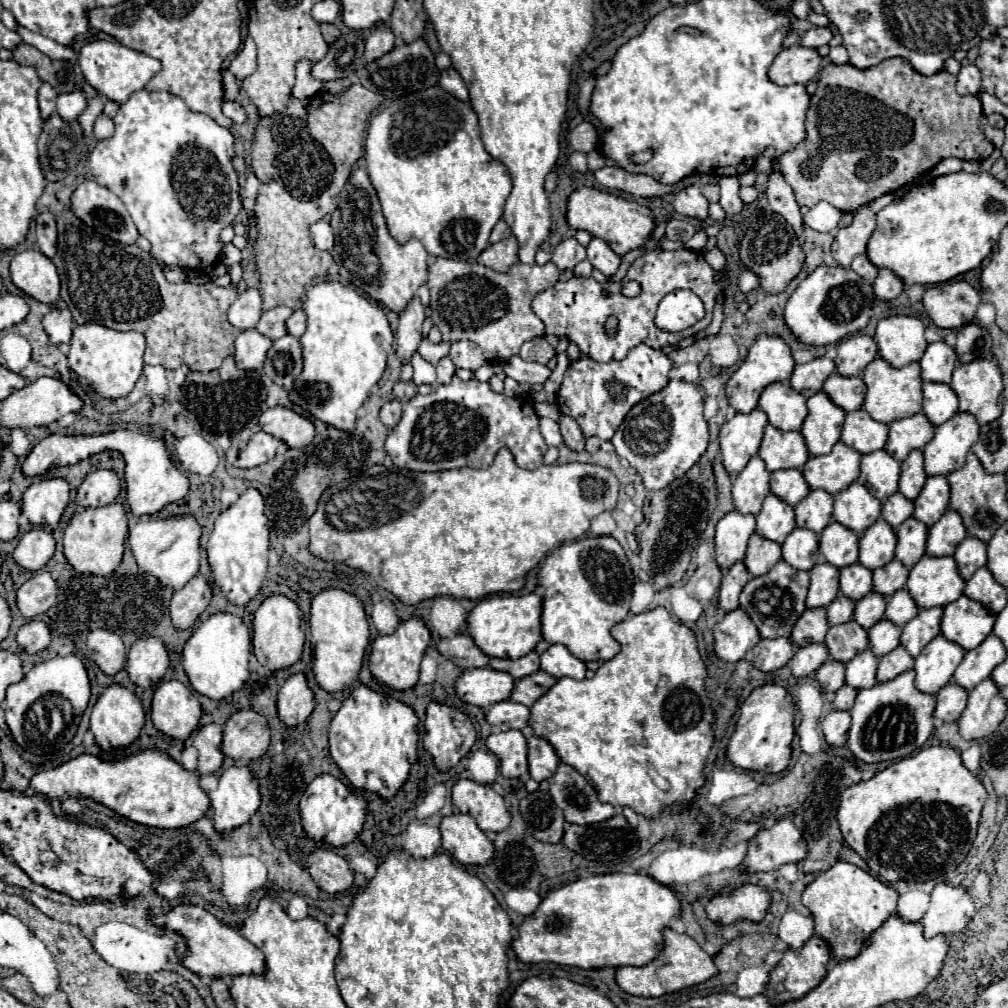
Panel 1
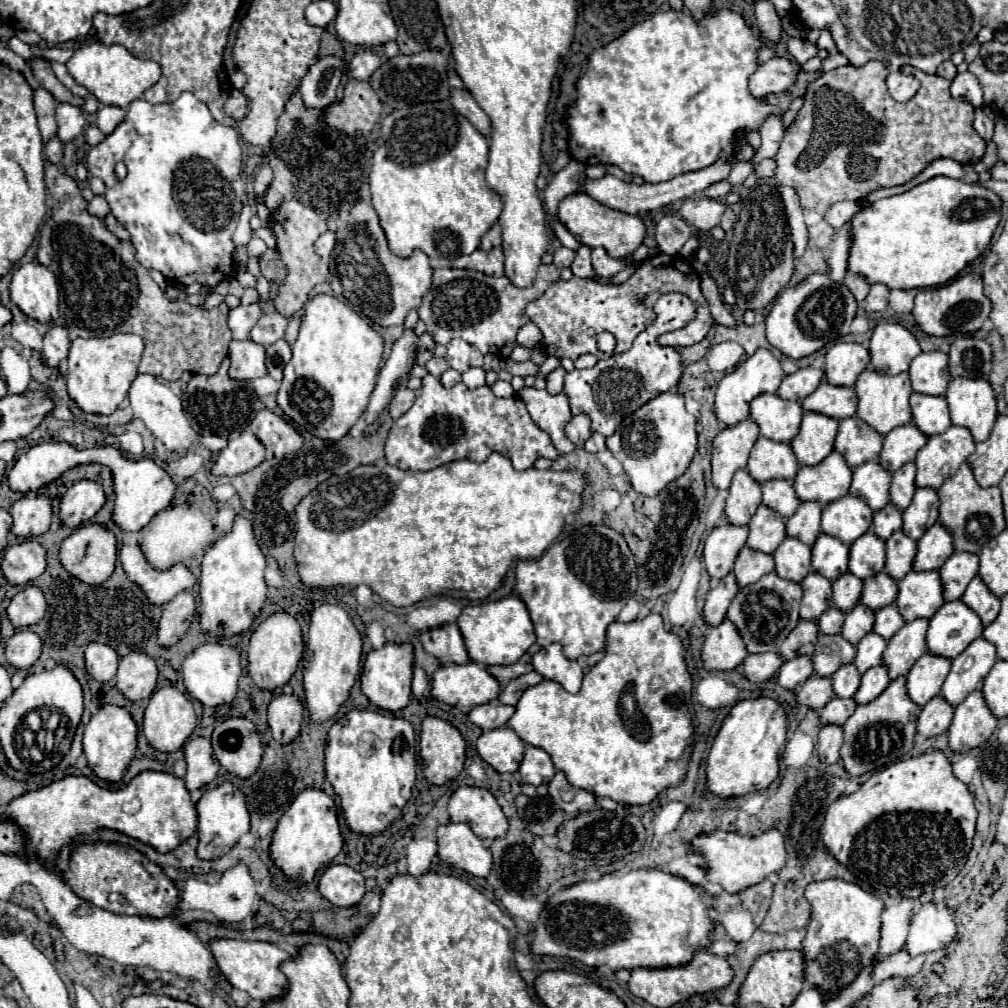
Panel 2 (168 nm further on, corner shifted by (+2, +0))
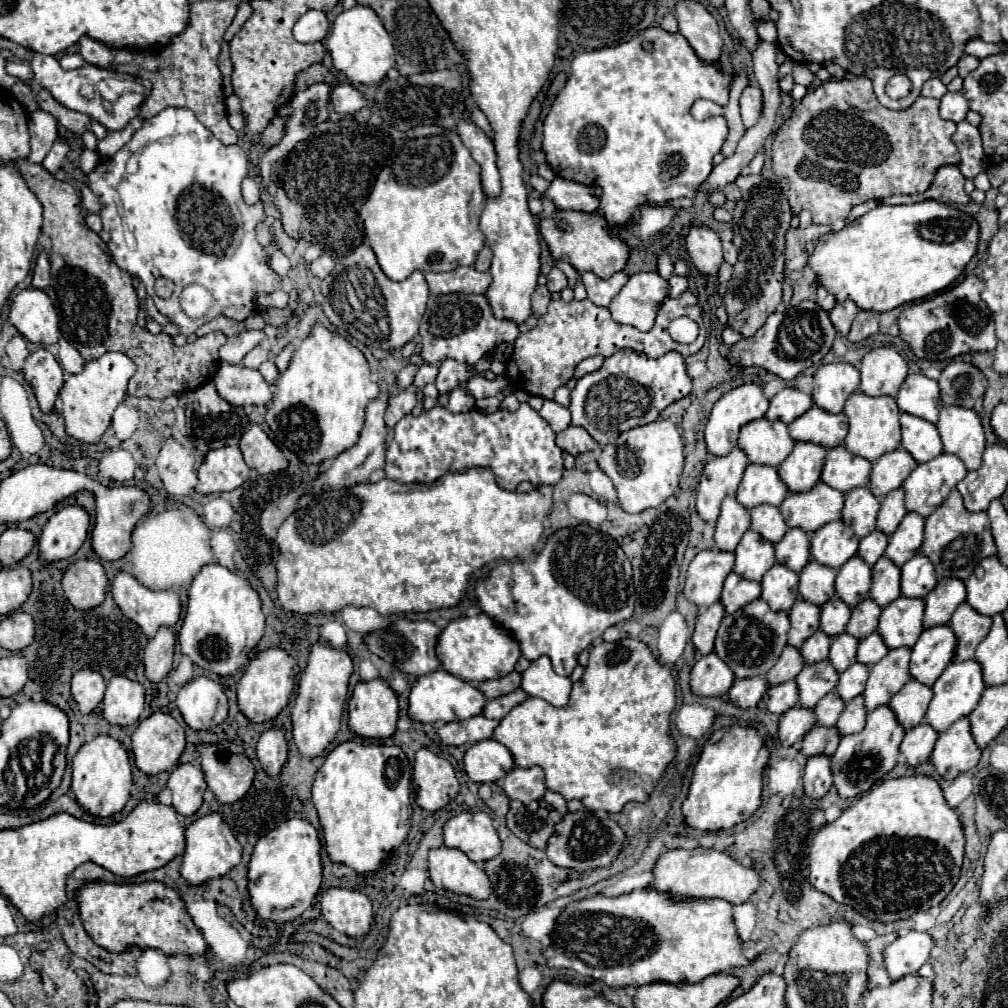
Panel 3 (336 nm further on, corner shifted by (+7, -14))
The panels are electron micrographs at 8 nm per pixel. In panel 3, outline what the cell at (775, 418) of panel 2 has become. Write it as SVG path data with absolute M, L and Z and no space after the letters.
M759 418L759 420L753 420L745 426L741 426L741 436L739 436L739 448L745 450L749 462L753 464L767 464L767 466L779 466L793 450L795 446L795 440L791 438L789 434L789 426L781 420L767 420L767 418Z

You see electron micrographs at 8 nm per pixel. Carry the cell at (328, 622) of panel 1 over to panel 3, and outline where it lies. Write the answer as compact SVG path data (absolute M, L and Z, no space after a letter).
M315 642L311 646L307 668L299 678L297 698L291 710L293 740L305 758L321 756L323 750L331 744L331 740L339 732L341 714L347 702L347 684L351 674L353 674L353 660L345 650L327 648L321 642Z

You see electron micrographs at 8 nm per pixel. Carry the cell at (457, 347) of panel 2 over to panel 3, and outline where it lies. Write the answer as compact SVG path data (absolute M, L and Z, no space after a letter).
M445 360L439 368L437 374L437 390L443 392L451 392L453 388L459 388L461 384L469 382L475 376L473 368L467 364L461 364L459 360Z

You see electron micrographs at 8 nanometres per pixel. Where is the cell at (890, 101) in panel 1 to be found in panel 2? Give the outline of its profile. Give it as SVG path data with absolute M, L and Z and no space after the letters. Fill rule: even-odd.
M870 60L864 66L848 64L824 72L820 78L808 84L804 92L804 106L798 110L796 120L786 130L778 154L774 156L776 180L796 190L802 208L826 214L826 210L840 200L864 200L876 188L900 186L912 180L936 158L952 158L962 164L982 160L986 142L972 128L974 108L970 102L954 100L950 96L950 80L914 70L914 76L922 82L920 90L908 102L896 102L886 90L886 74L888 70L884 64ZM850 98L854 100L856 108L850 108Z

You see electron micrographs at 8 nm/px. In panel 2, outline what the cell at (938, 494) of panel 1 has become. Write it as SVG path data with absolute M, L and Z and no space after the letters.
M918 488L912 504L902 512L902 532L908 538L922 538L922 534L932 528L938 520L938 494L930 488Z

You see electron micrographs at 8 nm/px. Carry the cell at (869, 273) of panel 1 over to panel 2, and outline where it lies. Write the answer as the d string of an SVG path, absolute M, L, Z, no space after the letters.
M850 272L846 274L844 284L846 284L846 286L848 286L848 290L854 294L856 302L858 302L858 304L862 304L862 302L864 302L864 298L868 296L870 284L868 284L862 276L858 276L858 274L850 274Z

